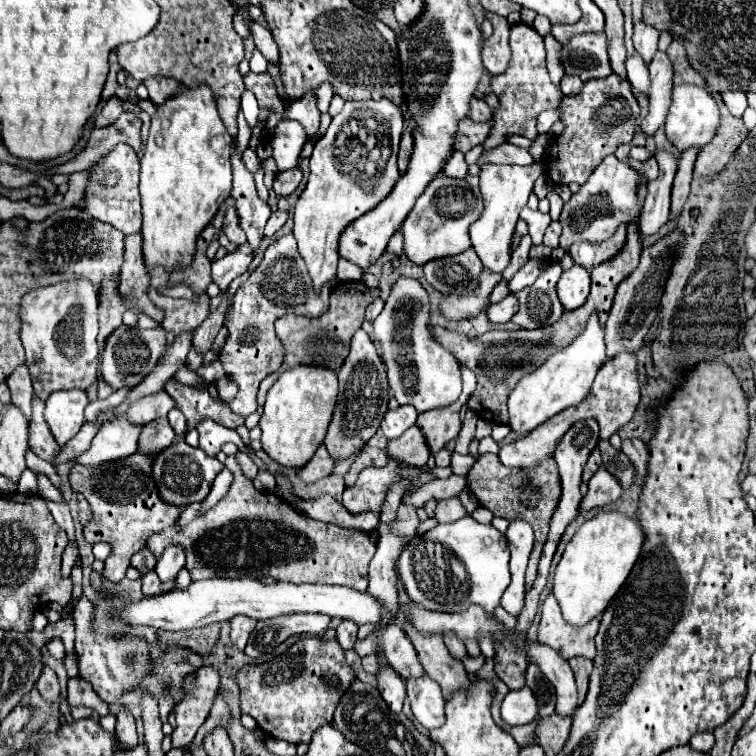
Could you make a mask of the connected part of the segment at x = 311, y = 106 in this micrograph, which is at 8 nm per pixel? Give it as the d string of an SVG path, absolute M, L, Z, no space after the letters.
M308 92L302 98L294 100L288 106L288 118L298 120L300 124L304 124L308 138L316 138L318 136L318 126L320 126L320 110L316 106L316 94Z

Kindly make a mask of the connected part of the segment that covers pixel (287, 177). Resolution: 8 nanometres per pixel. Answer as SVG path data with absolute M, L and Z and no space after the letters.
M296 168L296 170L286 170L282 174L276 174L276 180L274 180L274 192L278 196L288 196L292 194L298 184L302 180L302 172Z

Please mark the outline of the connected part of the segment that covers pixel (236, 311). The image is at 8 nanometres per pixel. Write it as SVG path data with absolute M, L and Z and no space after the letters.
M292 234L280 236L268 246L260 266L250 274L250 278L234 294L234 302L228 308L224 326L228 328L226 346L218 354L226 374L238 384L238 394L228 402L230 410L240 416L250 416L256 412L256 392L260 382L276 372L284 358L284 348L274 332L274 322L284 314L300 314L308 318L322 316L328 310L328 296L334 290L334 280L328 282L320 294L312 292L308 284L308 272L300 254L296 250L296 240Z

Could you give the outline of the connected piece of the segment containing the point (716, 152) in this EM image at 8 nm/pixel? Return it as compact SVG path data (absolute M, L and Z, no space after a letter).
M718 98L718 104L720 104L720 112L722 112L720 128L718 128L716 136L712 138L712 142L700 150L700 156L694 166L696 178L716 176L728 164L728 160L734 156L734 152L738 150L742 140L746 140L746 136L748 136L744 122L740 118L734 118L728 112L728 108L722 104L720 98Z

